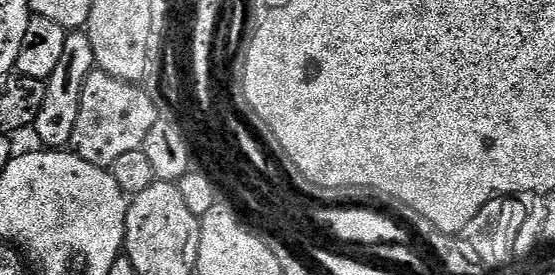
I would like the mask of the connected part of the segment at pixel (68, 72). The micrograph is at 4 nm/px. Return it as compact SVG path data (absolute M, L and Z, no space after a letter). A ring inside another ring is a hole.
M68 33L65 49L61 52L61 60L57 68L53 68L53 72L45 80L47 84L45 104L41 104L41 112L37 112L37 120L33 127L33 133L43 141L40 143L44 147L70 147L73 128L77 128L77 116L81 112L81 88L94 69L96 65L93 44L89 44L87 33Z

